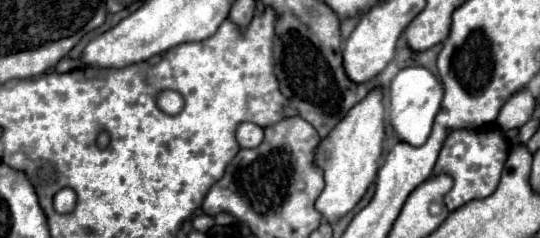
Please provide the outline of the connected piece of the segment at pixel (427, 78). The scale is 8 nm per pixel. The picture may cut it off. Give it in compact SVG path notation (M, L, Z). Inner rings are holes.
M412 66L412 68L404 68L400 70L390 88L388 88L388 120L398 136L398 140L404 140L412 146L420 146L428 140L430 132L432 132L432 124L434 118L440 110L440 102L442 102L442 94L444 88L442 84L434 78L434 74L422 66Z

